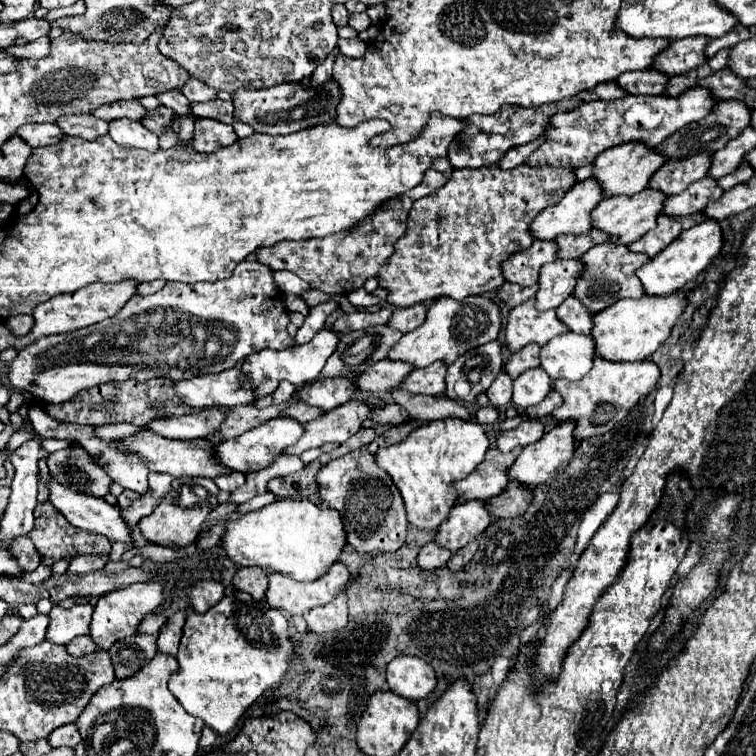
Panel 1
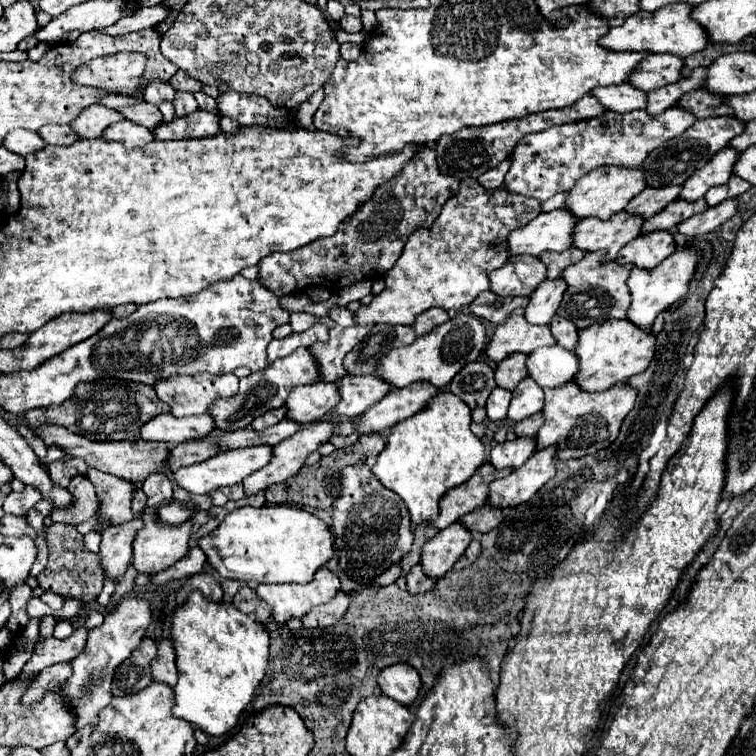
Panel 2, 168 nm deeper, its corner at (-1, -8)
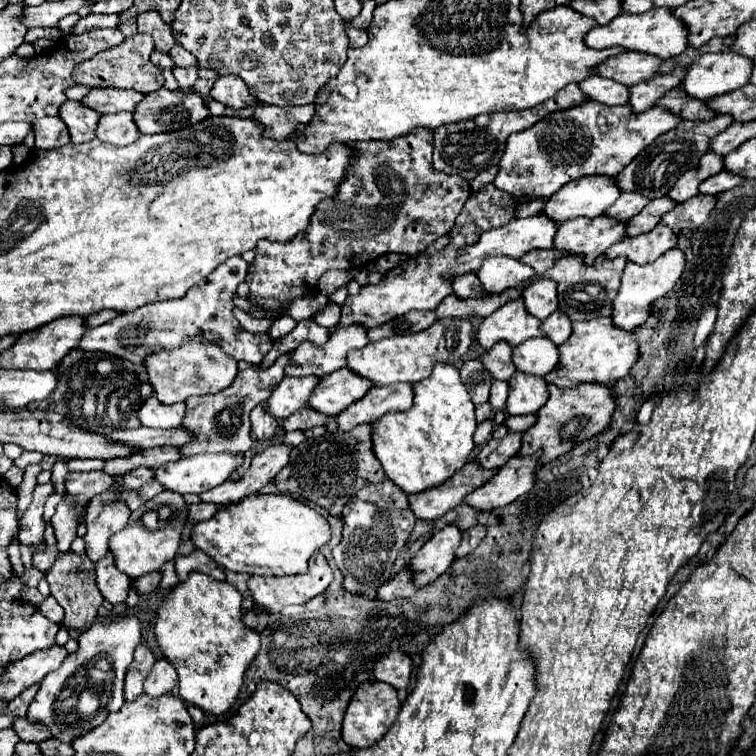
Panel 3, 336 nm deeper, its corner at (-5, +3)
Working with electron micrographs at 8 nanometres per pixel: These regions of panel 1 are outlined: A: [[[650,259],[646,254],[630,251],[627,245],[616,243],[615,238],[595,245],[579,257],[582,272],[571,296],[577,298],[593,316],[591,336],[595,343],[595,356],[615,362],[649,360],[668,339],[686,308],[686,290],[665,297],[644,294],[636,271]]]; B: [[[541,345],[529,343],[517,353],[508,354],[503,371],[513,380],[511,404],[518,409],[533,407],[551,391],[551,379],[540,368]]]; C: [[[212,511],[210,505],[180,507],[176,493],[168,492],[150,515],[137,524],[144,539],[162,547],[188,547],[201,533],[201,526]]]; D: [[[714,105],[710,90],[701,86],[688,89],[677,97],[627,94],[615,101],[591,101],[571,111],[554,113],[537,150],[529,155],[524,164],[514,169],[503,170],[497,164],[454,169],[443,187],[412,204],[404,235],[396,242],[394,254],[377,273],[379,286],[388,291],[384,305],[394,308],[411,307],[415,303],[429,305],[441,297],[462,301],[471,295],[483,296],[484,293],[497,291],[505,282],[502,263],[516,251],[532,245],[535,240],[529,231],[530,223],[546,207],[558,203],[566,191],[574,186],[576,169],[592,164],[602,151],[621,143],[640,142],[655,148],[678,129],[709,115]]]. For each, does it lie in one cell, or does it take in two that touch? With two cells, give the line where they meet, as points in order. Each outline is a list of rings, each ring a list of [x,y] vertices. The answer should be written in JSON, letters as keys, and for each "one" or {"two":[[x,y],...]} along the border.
{"A":{"two":[[644,295],[636,299],[621,298],[592,315]]},"B":{"two":[[539,367],[528,368],[512,379]]},"C":"one","D":{"two":[[524,164],[530,166],[548,164],[554,167],[569,167],[574,170]]}}

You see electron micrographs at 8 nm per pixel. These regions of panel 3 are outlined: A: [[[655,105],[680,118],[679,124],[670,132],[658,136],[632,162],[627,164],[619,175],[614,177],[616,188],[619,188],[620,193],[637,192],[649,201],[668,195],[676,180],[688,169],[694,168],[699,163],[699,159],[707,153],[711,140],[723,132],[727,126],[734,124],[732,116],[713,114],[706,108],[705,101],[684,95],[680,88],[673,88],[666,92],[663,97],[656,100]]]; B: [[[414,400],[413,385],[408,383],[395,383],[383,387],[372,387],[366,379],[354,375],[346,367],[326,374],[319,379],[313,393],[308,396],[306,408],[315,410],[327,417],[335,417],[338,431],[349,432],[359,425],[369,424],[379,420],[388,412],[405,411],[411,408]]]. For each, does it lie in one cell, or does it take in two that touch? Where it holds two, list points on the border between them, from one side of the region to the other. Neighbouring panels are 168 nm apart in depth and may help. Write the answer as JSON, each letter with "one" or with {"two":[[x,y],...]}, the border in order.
{"A":{"two":[[714,114],[712,117],[701,122],[692,122],[686,119],[680,120]]},"B":{"two":[[372,387],[352,402],[333,416]]}}

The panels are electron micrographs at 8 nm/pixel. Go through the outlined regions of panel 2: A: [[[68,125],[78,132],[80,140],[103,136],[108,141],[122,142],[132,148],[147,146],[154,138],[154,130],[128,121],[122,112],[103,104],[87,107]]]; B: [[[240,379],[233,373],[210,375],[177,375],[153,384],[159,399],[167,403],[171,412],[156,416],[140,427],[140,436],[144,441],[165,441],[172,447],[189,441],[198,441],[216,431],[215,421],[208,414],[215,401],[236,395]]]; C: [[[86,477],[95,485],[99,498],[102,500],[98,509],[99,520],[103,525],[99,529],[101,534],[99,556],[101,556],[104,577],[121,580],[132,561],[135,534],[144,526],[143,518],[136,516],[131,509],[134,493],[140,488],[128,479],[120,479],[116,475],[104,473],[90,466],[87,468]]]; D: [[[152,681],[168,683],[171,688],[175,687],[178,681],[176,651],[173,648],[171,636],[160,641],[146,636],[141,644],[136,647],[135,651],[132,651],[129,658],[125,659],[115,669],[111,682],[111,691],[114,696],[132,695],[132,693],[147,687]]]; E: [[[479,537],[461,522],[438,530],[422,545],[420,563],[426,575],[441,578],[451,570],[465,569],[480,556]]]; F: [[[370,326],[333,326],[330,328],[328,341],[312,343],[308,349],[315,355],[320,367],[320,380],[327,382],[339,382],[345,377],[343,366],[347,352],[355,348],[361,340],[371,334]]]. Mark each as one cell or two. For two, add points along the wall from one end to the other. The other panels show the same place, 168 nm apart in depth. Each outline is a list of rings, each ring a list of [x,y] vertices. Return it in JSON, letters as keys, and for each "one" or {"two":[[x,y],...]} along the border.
{"A":{"two":[[124,119],[113,122],[102,135]]},"B":{"two":[[169,412],[180,417],[192,414],[207,414]]},"C":{"two":[[135,515],[130,520],[118,524],[103,525]]},"D":{"two":[[158,641],[157,650],[150,663],[150,674],[153,680]]},"E":{"two":[[476,536],[454,562],[452,569]]},"F":"one"}

